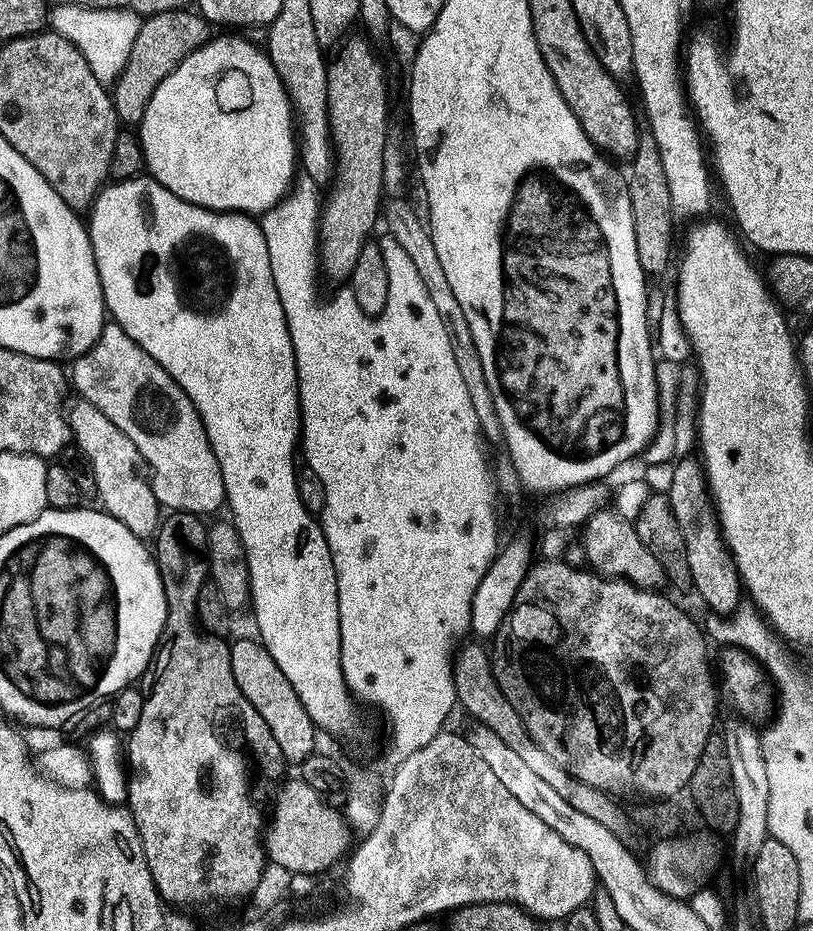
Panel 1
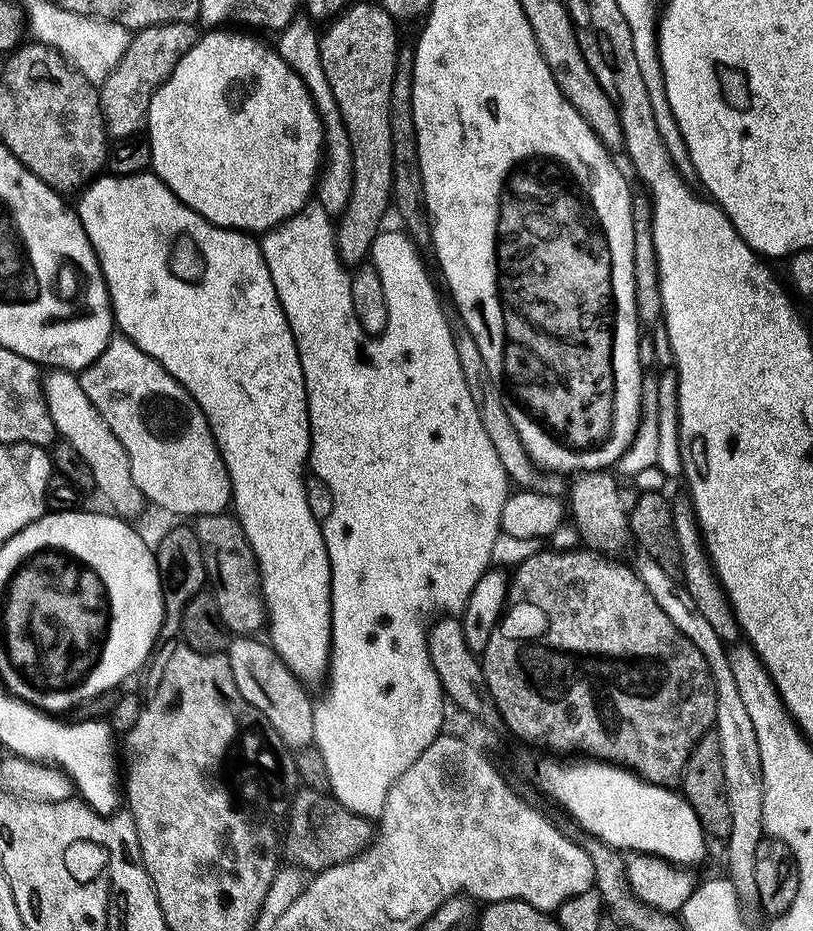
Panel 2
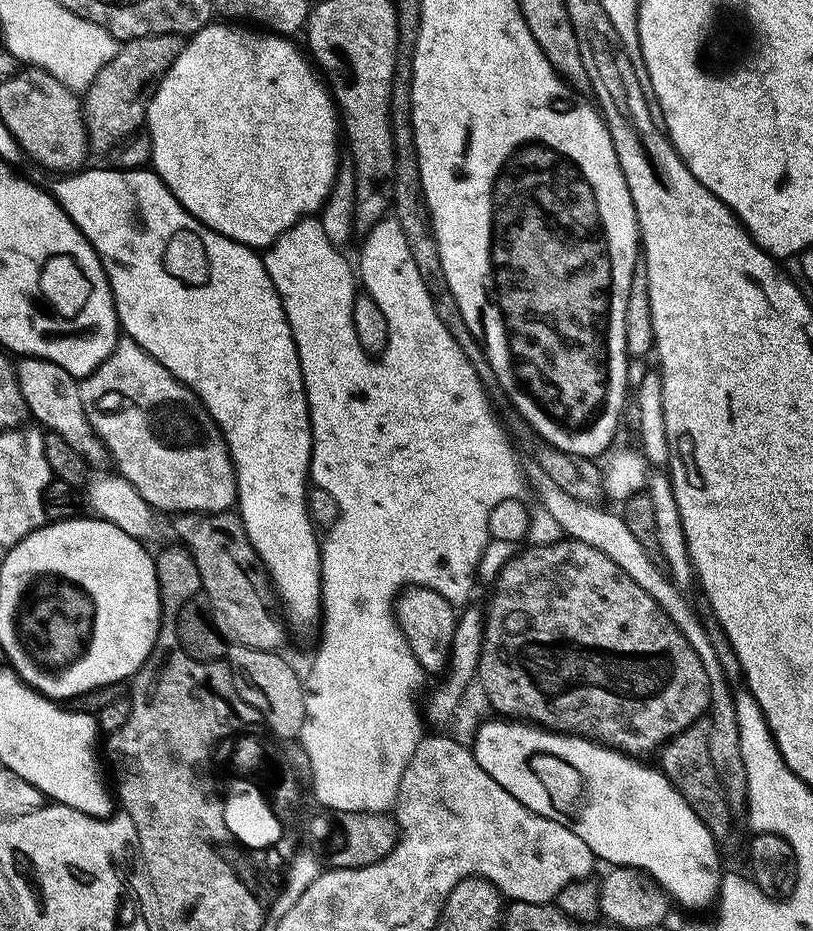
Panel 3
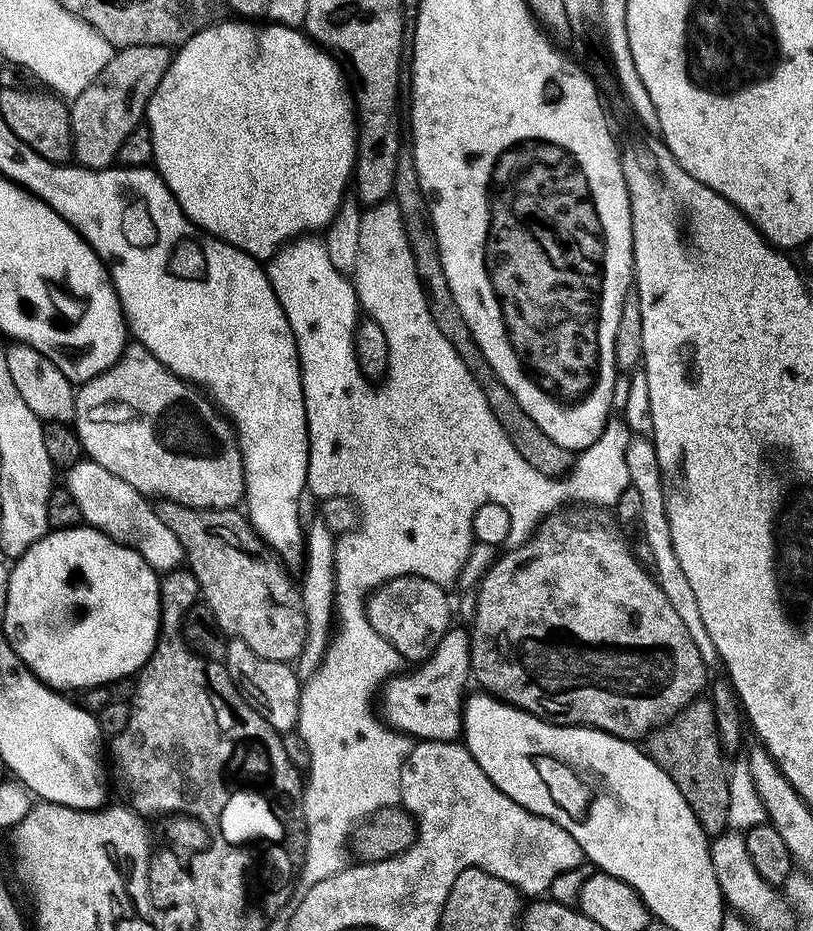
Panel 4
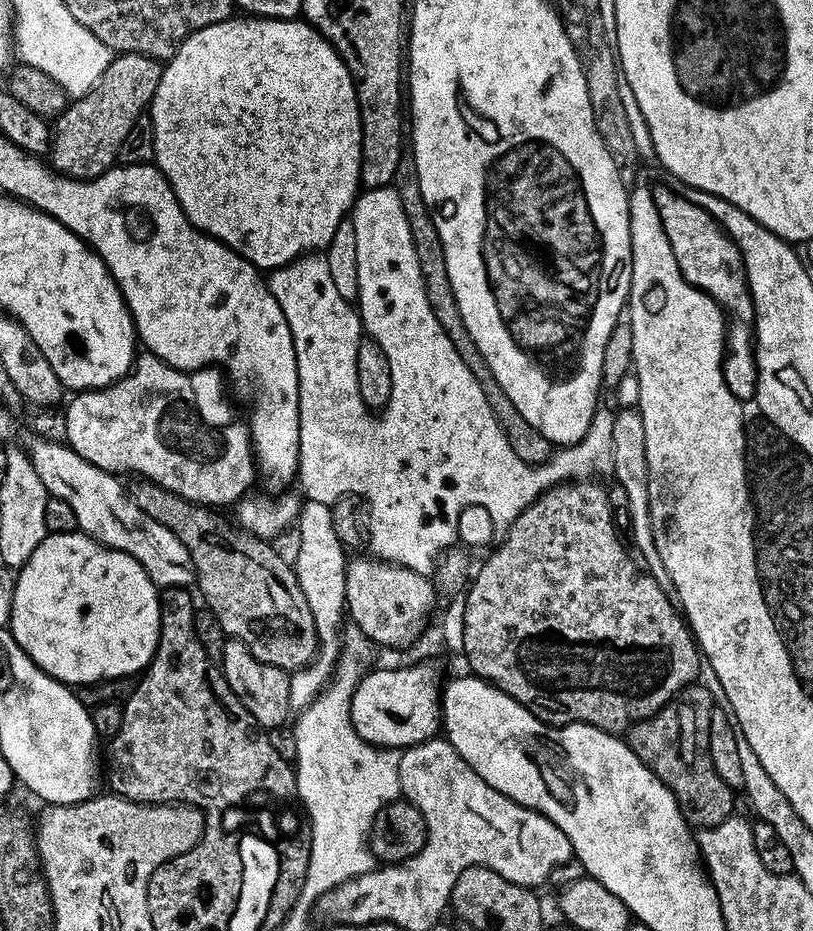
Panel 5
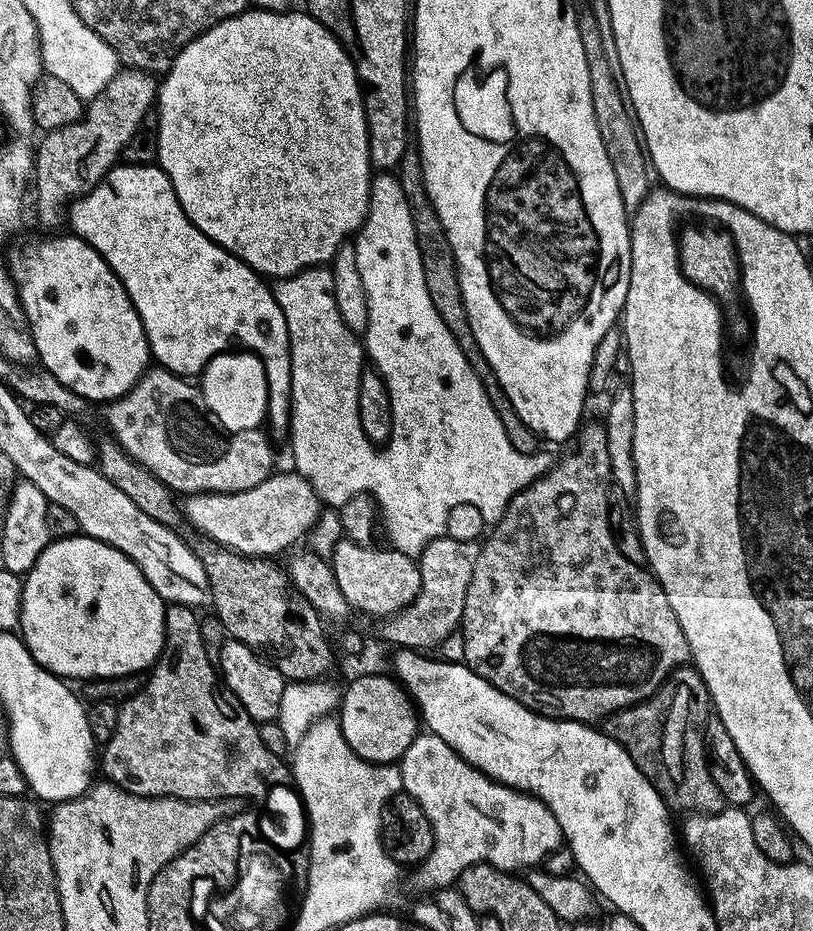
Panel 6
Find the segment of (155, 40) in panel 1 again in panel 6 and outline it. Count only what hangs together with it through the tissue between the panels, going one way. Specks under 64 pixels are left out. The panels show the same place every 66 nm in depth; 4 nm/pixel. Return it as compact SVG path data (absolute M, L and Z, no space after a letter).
M121 67L114 78L94 99L87 101L84 116L65 128L53 132L45 132L34 148L34 181L36 180L36 216L48 230L56 230L66 220L66 205L88 193L123 157L126 142L130 142L134 130L138 130L138 122L157 103L158 80L153 73L143 72L137 68Z

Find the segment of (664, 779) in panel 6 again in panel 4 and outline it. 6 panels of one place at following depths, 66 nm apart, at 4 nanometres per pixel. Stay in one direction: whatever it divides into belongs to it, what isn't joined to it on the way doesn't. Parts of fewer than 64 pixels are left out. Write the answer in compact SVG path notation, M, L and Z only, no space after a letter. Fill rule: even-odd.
M697 698L672 719L650 733L652 745L646 751L652 761L664 768L674 785L689 803L694 817L708 834L719 834L729 827L730 786L729 773L724 772L724 756L716 729L716 710L713 701ZM721 752L721 753L720 753ZM724 755L724 756L723 756Z

